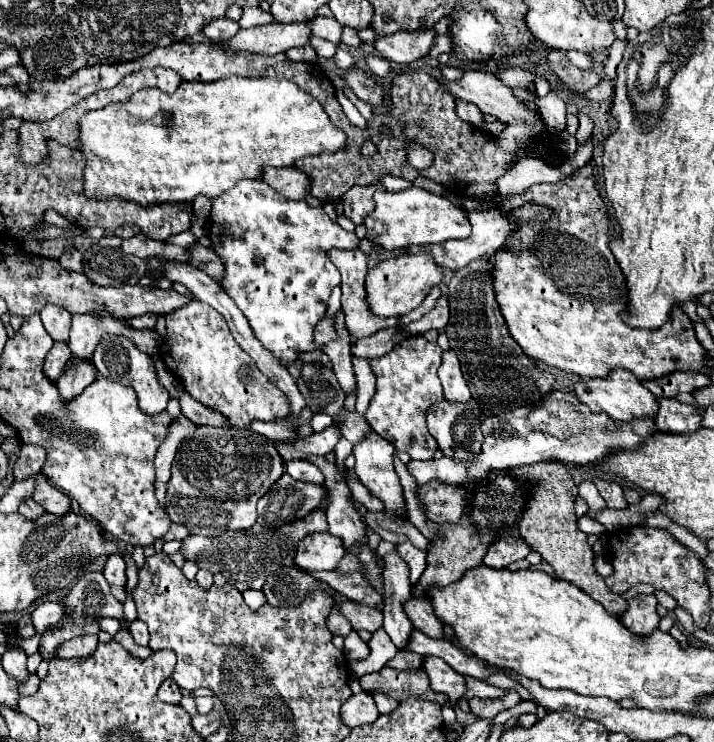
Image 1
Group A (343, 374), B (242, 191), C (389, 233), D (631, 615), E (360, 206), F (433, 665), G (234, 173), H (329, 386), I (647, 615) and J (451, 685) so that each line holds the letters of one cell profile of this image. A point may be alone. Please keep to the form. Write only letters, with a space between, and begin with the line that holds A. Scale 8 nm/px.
A
B
C
D I
E
F J
G
H

